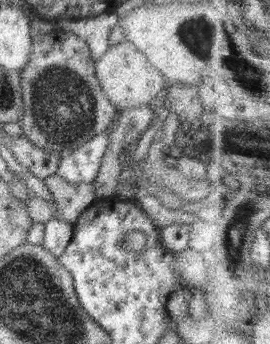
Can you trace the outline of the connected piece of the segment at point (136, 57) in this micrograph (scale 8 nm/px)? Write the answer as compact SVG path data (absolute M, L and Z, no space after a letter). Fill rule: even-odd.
M126 41L109 47L99 61L96 61L94 72L105 97L118 111L139 107L141 104L150 105L157 93L167 85L164 75L147 61L141 51Z

